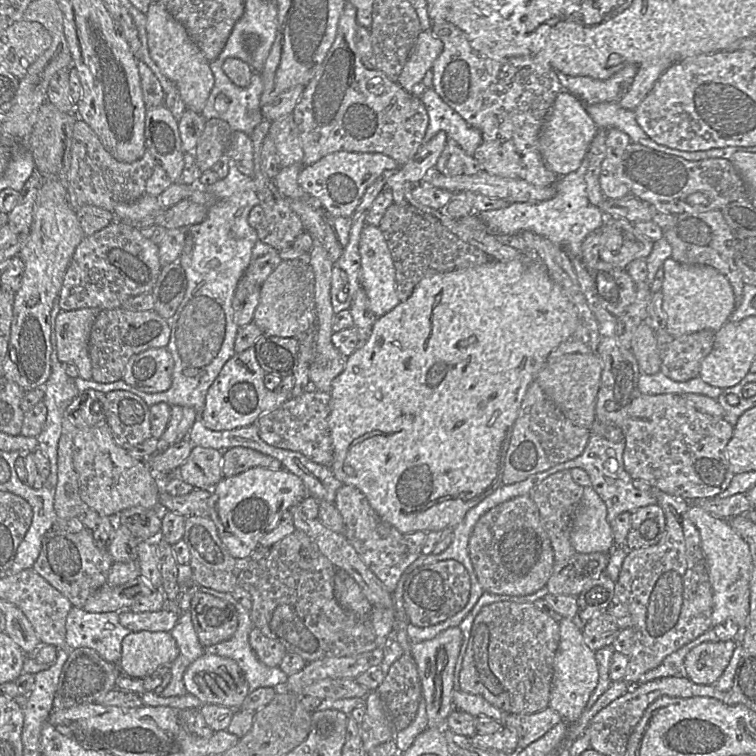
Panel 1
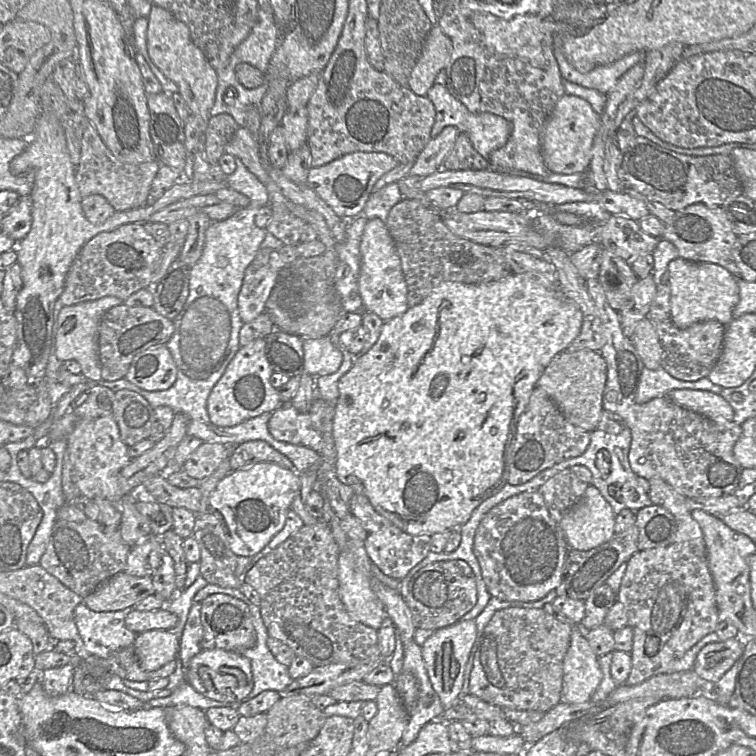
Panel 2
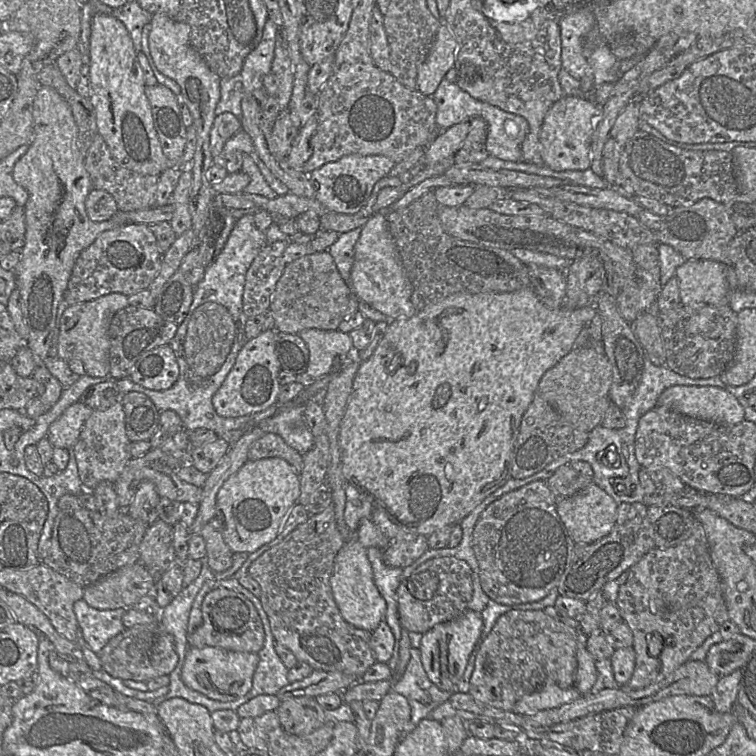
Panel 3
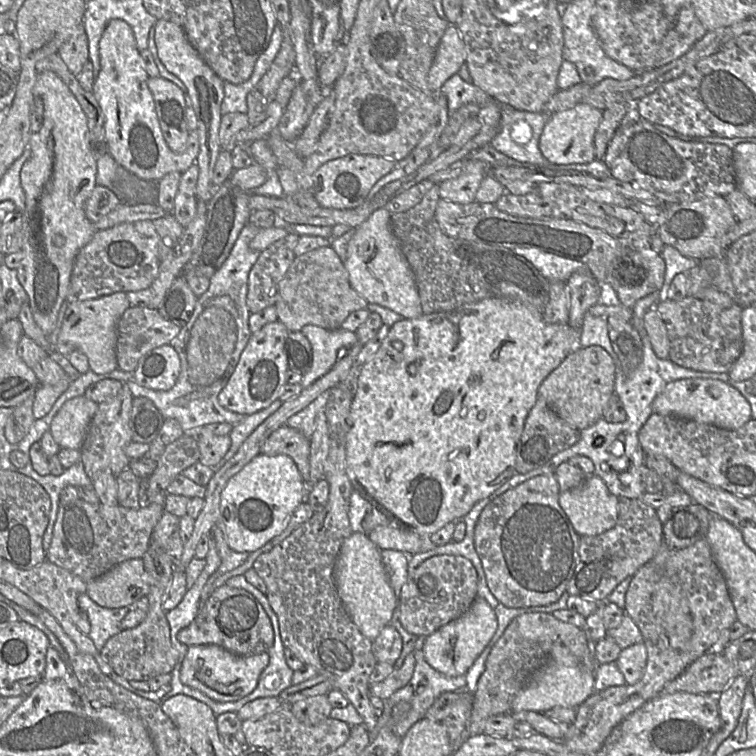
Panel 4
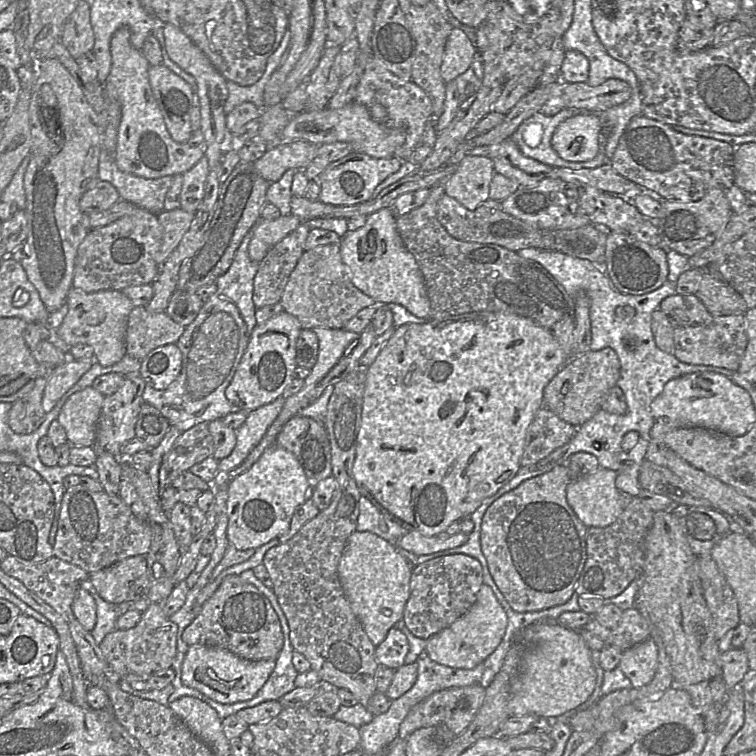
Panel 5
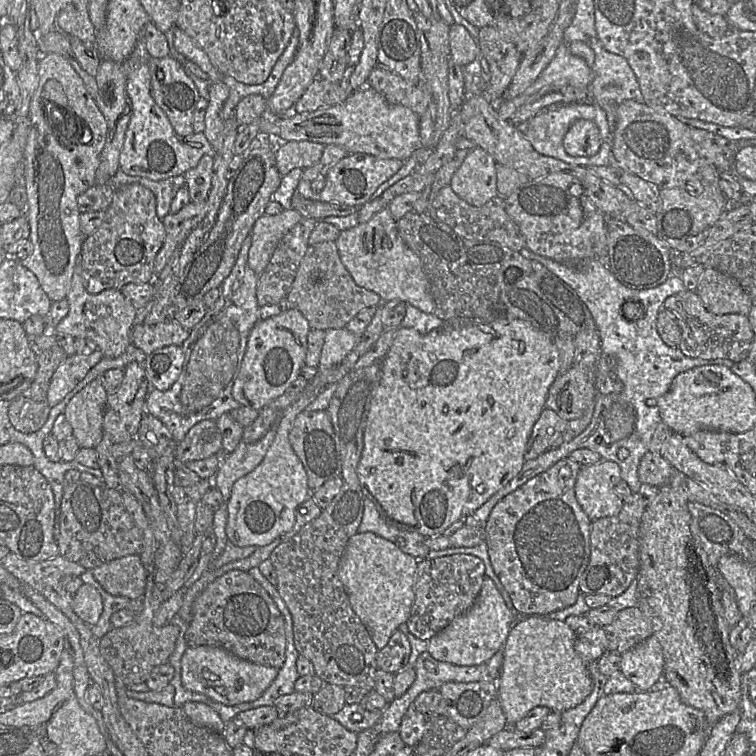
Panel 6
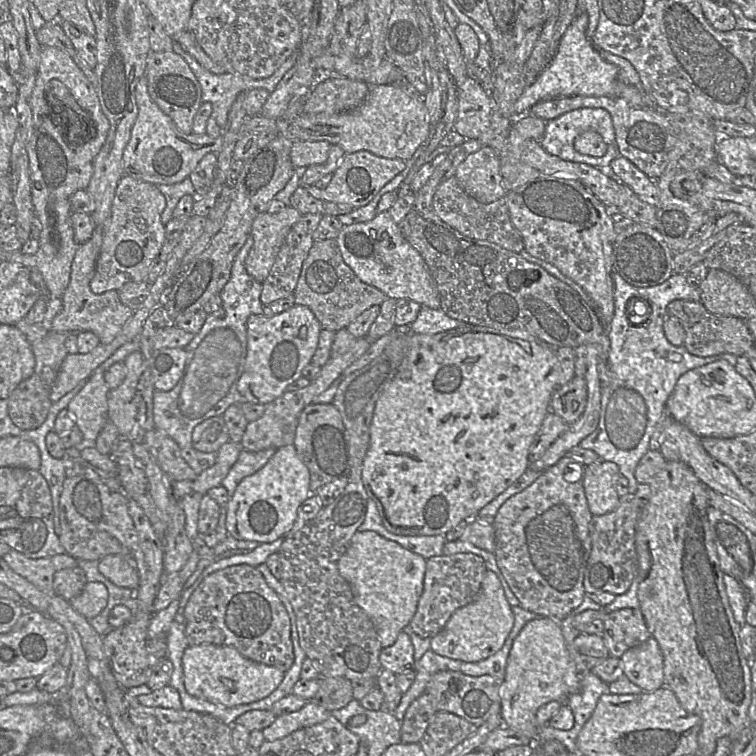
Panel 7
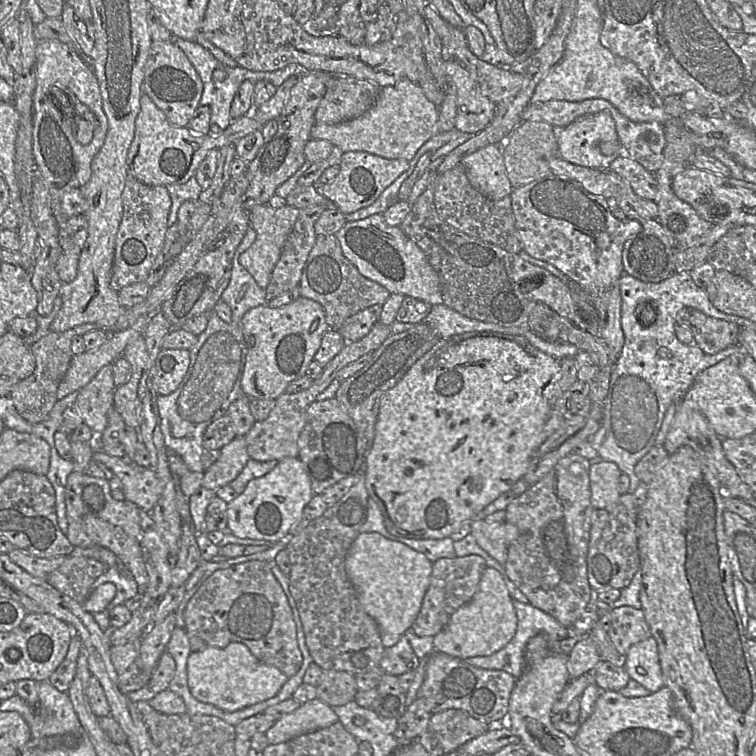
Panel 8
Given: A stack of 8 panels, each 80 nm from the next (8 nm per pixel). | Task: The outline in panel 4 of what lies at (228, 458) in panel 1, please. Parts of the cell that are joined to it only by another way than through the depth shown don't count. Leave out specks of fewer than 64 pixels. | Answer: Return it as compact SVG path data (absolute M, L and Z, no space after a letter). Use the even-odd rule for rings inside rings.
M286 424L282 425L263 442L259 454L289 456L295 462L302 479L308 483L310 439L306 438L299 430Z

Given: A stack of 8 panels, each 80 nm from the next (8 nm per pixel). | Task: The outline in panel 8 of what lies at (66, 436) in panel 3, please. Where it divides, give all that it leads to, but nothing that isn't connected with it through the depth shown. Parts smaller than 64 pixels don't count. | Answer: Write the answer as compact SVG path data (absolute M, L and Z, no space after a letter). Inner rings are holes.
M111 364L104 366L77 395L74 405L94 435L100 435L106 426L109 413L114 408L115 389Z

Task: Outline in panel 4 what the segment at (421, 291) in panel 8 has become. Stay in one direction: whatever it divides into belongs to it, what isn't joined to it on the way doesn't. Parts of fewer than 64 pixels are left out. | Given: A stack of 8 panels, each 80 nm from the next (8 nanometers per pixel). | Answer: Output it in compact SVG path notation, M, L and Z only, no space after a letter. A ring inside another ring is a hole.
M385 207L374 211L356 228L347 246L344 265L351 287L368 303L388 308L403 319L423 315L413 271L391 229L391 213Z

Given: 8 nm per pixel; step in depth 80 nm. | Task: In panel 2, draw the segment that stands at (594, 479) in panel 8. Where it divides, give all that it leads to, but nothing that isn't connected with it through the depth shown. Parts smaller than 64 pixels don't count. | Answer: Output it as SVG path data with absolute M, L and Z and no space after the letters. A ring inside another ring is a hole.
M589 484L582 499L560 521L569 548L587 551L615 534L615 514L600 491Z

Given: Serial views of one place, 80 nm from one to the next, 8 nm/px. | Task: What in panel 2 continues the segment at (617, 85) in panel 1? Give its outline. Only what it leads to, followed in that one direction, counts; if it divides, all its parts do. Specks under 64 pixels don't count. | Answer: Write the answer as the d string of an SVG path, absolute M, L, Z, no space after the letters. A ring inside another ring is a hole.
M555 43L555 56L562 78L586 88L598 90L606 95L615 87L625 72L638 63L643 63L645 55L646 51L632 52L614 62L598 66L587 73L580 71L574 73L565 68L565 62L561 55L561 44Z

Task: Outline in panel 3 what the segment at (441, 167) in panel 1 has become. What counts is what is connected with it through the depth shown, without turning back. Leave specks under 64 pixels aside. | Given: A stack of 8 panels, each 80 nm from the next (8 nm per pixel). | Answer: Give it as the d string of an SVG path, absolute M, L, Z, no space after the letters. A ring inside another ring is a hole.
M481 117L470 120L469 132L459 150L453 155L454 164L481 163L489 155L486 149L488 125Z

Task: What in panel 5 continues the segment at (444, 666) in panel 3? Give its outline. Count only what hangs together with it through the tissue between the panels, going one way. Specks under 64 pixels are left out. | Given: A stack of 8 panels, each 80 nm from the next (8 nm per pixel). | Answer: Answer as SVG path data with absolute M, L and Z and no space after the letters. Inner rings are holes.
M483 584L476 602L468 612L450 626L427 640L425 651L434 662L455 668L473 669L481 664L500 645L508 624L507 614L498 602L492 588Z

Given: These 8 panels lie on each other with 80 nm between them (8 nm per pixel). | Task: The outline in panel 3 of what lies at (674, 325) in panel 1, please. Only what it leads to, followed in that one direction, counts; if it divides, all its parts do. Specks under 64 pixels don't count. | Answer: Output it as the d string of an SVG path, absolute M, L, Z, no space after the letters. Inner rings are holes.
M687 260L676 269L682 305L728 305L727 266L713 260Z

